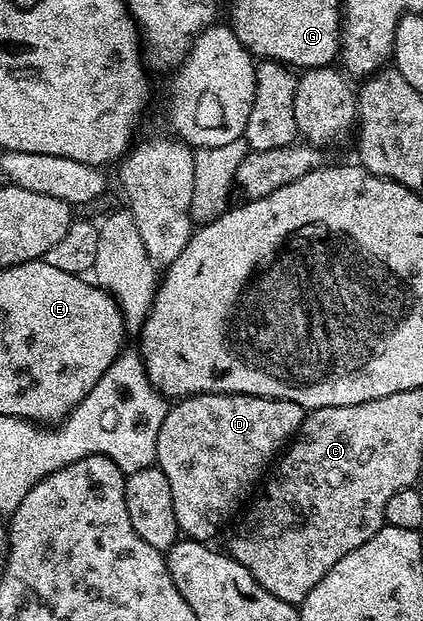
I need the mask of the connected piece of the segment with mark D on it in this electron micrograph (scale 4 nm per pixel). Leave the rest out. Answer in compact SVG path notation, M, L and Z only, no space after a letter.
M191 393L175 405L178 406L175 409L173 406L168 421L170 445L159 443L156 447L156 465L168 478L168 487L172 487L172 507L176 507L179 530L191 541L206 543L211 540L209 537L217 535L218 528L229 519L230 512L241 503L242 496L258 480L263 480L262 472L271 468L280 450L297 433L307 410L300 403L279 397L257 397L247 393Z

